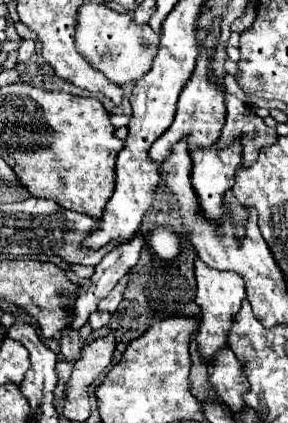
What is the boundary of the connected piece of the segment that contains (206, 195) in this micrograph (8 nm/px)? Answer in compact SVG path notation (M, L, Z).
M234 142L234 146L228 146L226 150L218 150L216 146L210 146L206 150L192 150L192 186L198 194L200 208L206 218L220 220L222 218L222 196L226 190L234 184L234 172L242 164L242 142Z

